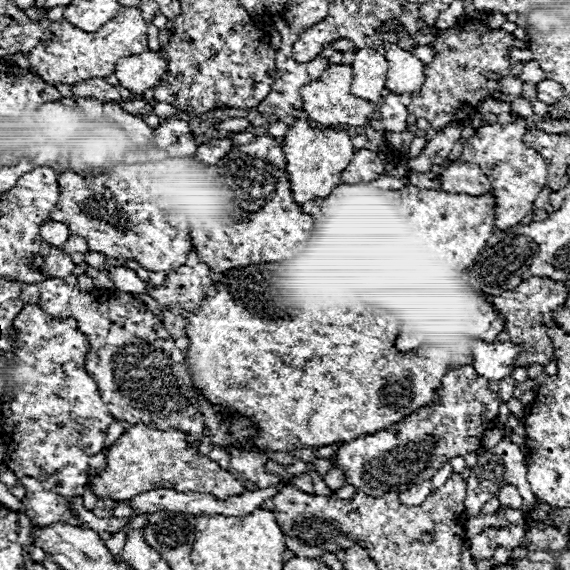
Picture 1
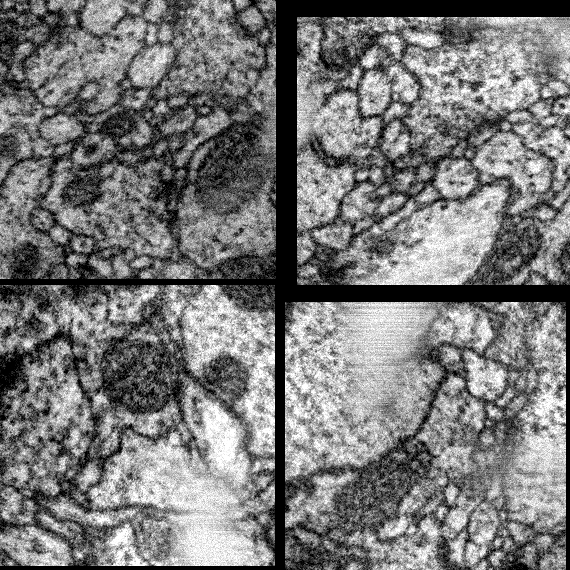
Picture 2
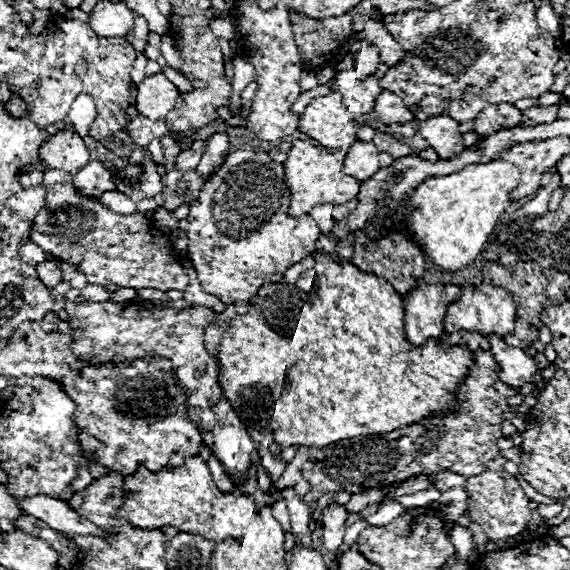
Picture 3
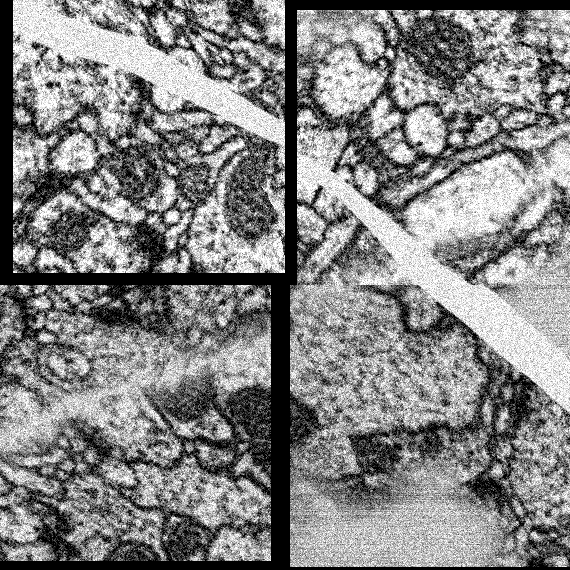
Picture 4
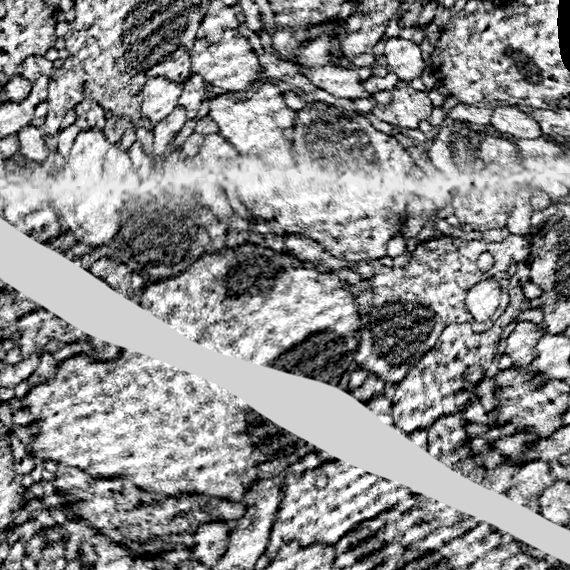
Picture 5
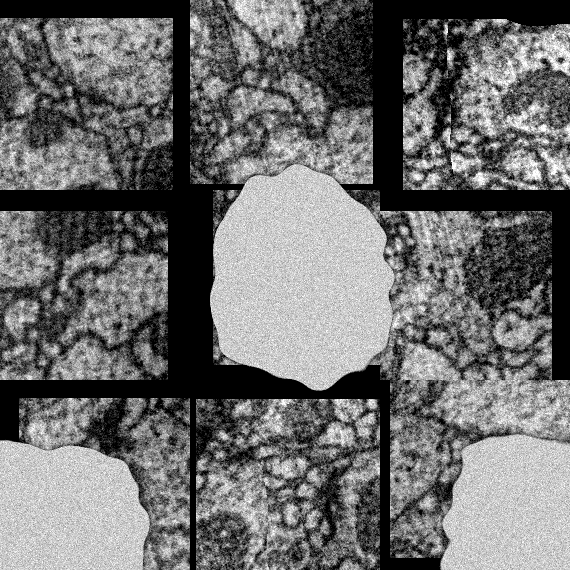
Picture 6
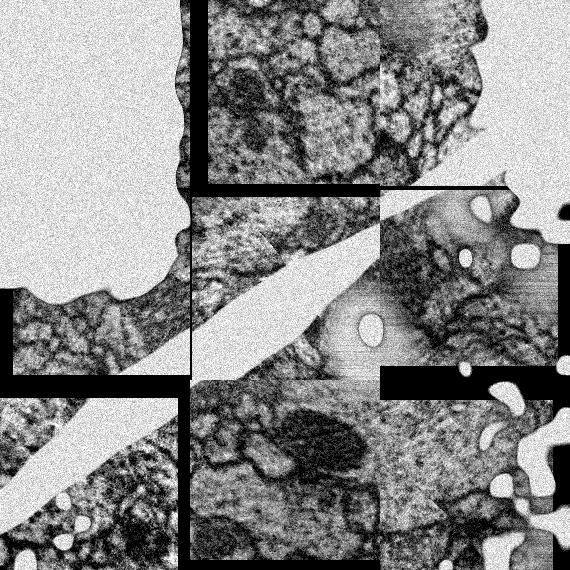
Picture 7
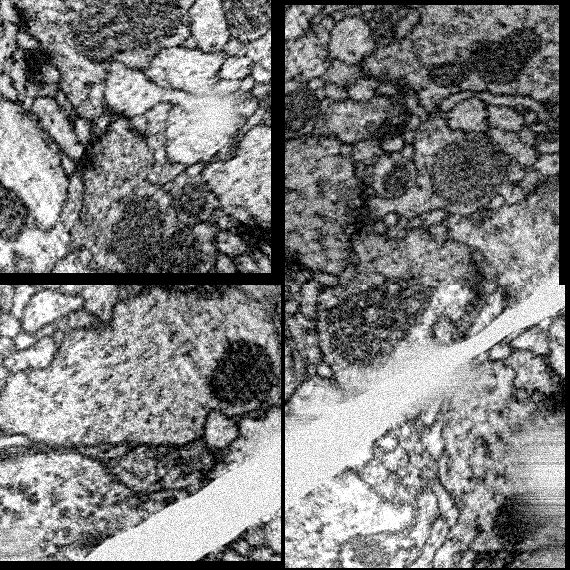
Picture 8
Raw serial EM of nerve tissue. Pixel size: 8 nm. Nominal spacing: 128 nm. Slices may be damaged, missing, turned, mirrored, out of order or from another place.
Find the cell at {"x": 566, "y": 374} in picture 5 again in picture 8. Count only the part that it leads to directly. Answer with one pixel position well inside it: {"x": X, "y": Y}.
{"x": 530, "y": 372}

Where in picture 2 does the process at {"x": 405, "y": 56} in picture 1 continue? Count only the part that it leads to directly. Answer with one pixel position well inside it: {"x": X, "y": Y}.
{"x": 406, "y": 89}

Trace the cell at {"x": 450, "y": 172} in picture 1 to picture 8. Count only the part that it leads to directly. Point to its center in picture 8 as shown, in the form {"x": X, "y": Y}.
{"x": 131, "y": 96}

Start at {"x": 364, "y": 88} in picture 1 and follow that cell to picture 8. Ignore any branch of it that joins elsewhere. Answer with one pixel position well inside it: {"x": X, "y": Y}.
{"x": 210, "y": 30}

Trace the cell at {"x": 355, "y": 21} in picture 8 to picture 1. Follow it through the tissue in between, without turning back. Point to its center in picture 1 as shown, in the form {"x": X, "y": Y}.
{"x": 138, "y": 74}

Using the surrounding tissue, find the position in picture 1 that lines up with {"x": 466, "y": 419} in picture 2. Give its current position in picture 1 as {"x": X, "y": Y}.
{"x": 484, "y": 401}

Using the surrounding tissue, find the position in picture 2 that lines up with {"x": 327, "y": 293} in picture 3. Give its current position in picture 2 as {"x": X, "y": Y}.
{"x": 306, "y": 323}

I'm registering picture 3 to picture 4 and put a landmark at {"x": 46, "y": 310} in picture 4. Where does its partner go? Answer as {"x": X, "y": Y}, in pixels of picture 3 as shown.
{"x": 68, "y": 293}

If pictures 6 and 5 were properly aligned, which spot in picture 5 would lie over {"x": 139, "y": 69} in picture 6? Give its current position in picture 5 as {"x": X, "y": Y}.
{"x": 360, "y": 223}

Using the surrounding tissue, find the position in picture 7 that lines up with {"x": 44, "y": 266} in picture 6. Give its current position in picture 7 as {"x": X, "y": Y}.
{"x": 348, "y": 480}

